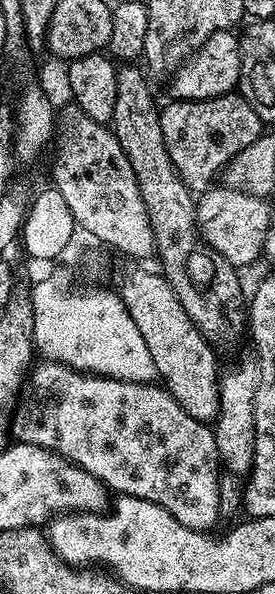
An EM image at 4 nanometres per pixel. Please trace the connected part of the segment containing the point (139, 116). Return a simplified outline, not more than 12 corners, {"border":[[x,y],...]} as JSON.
{"border":[[142,66],[114,131],[161,274],[207,342],[244,338],[240,272],[199,234]]}

